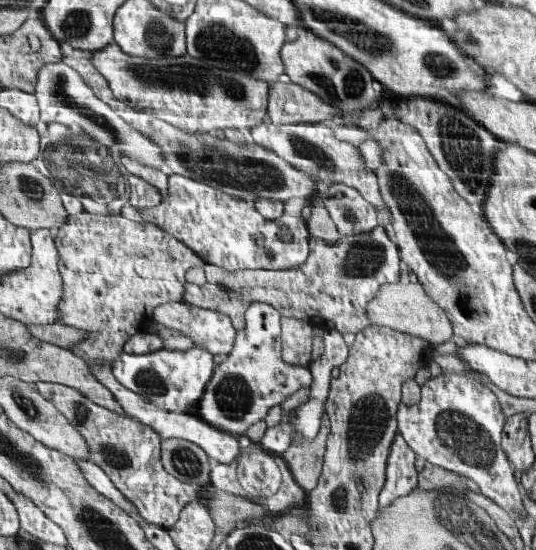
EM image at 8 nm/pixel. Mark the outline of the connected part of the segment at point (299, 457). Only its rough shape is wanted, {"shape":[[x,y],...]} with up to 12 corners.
{"shape":[[325,409],[318,437],[295,431],[281,454],[308,493],[322,478],[331,430]]}

